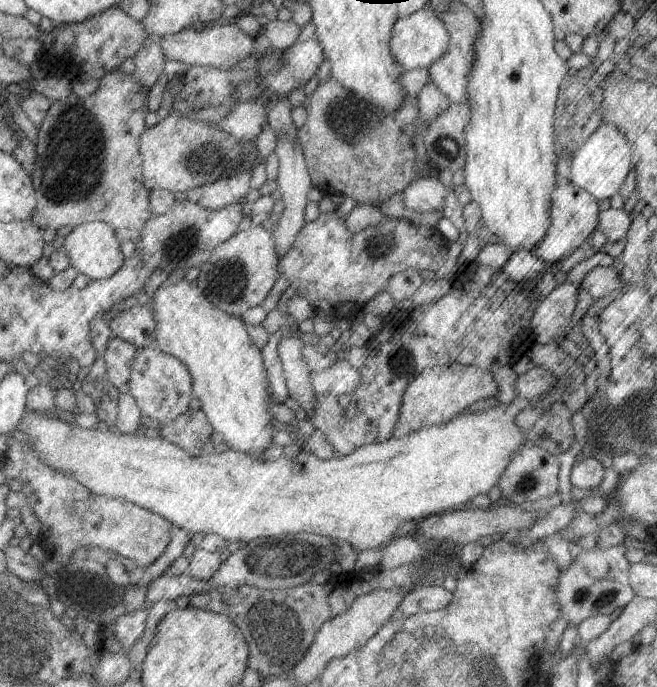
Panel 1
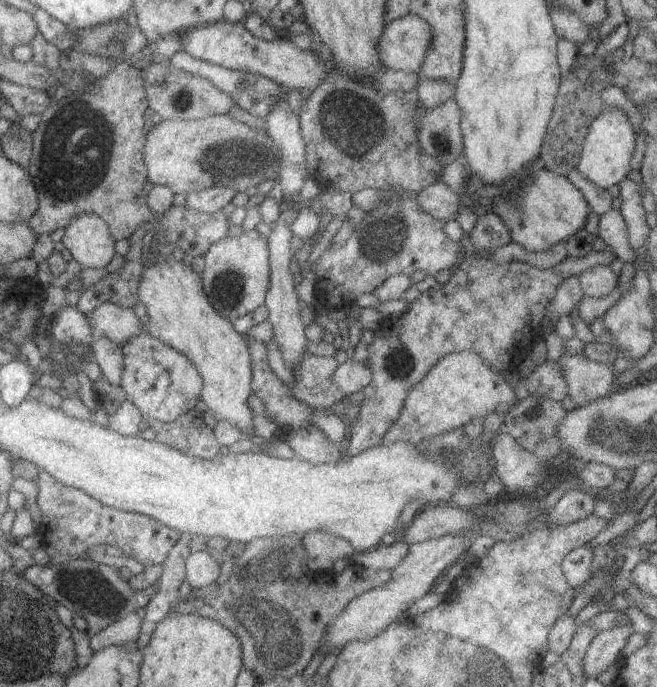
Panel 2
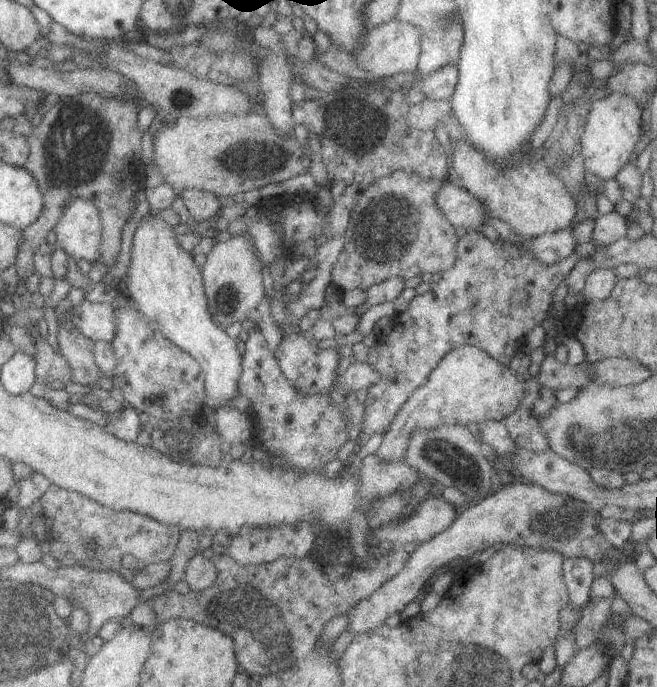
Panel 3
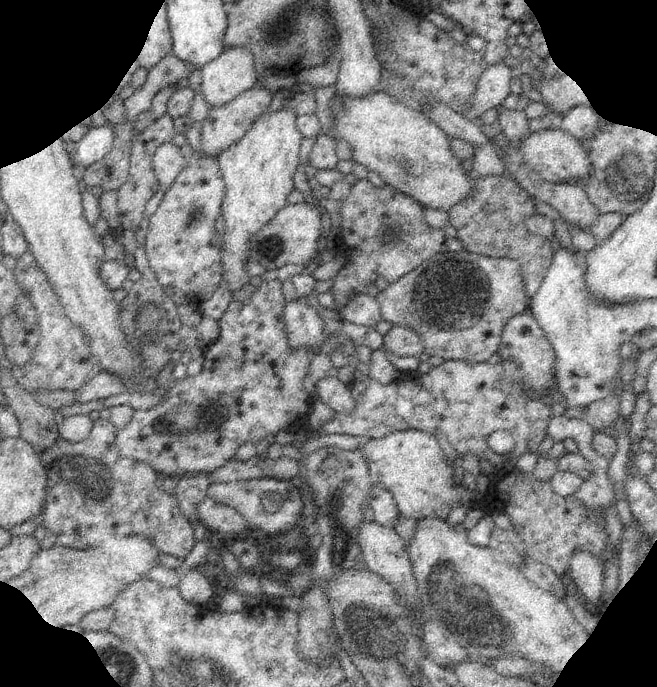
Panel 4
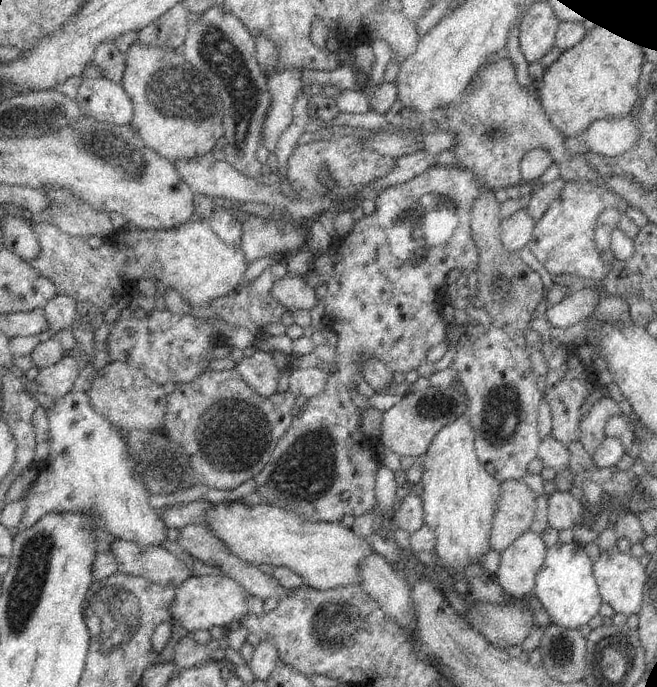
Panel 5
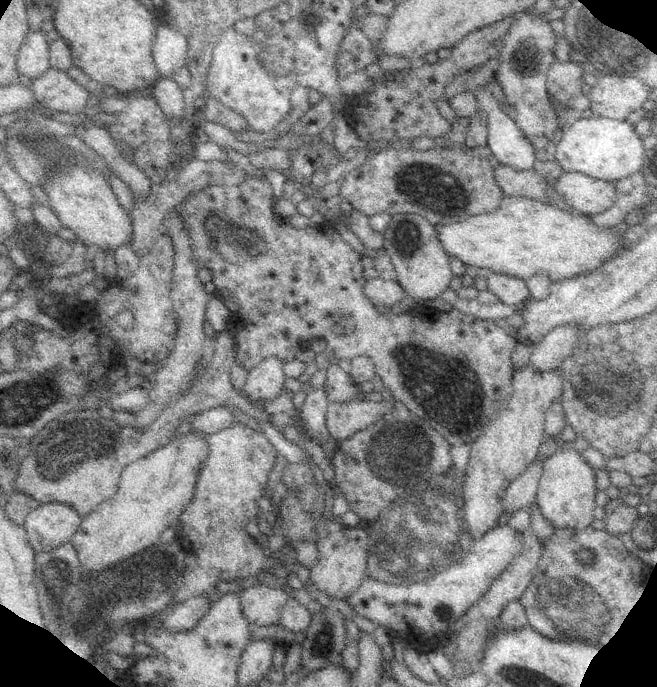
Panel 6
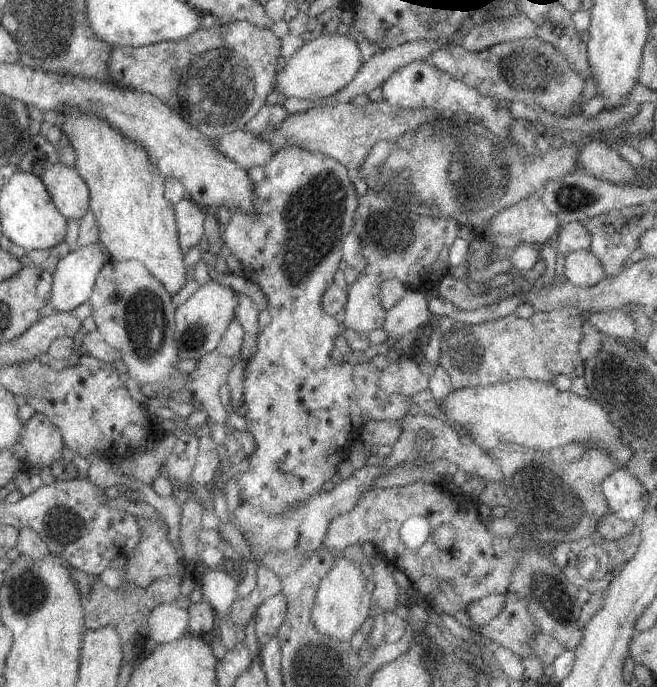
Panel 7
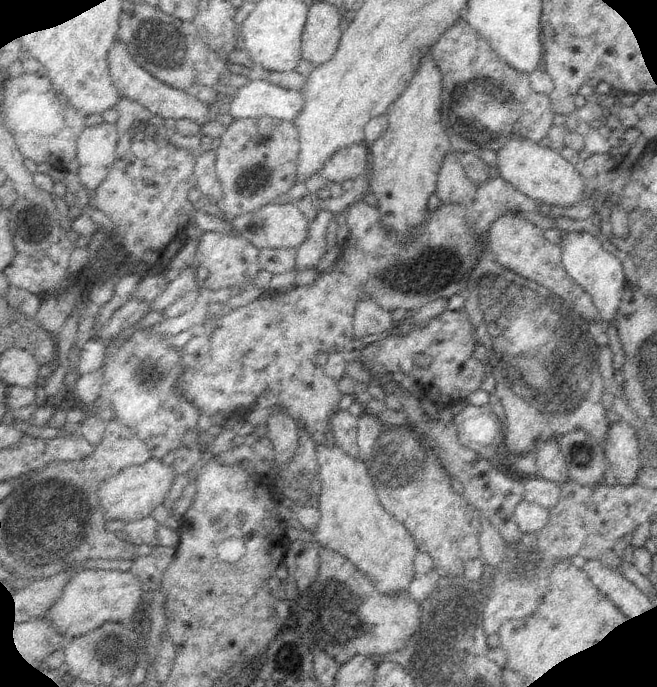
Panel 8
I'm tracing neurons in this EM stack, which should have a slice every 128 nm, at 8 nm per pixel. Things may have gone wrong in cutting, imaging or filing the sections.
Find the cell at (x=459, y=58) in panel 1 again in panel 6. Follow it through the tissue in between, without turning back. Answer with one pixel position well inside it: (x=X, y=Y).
(x=607, y=604)

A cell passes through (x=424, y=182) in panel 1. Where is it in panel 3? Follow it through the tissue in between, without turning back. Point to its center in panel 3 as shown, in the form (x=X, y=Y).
(x=460, y=207)

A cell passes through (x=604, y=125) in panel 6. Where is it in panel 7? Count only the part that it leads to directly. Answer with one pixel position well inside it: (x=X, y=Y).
(x=28, y=216)

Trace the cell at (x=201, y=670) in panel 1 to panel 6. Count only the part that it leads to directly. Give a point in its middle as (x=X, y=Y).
(x=109, y=35)

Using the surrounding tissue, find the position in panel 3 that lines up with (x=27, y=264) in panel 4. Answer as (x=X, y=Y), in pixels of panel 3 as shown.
(x=53, y=490)

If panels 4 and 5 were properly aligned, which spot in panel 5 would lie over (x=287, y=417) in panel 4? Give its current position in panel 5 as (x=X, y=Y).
(x=340, y=259)

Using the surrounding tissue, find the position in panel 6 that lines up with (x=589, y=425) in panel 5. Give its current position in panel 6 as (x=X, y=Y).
(x=452, y=100)

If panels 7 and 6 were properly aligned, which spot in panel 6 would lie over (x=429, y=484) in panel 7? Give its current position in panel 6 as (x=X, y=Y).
(x=156, y=359)

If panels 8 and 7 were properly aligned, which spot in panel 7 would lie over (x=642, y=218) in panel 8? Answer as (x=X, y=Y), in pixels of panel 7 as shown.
(x=394, y=12)

